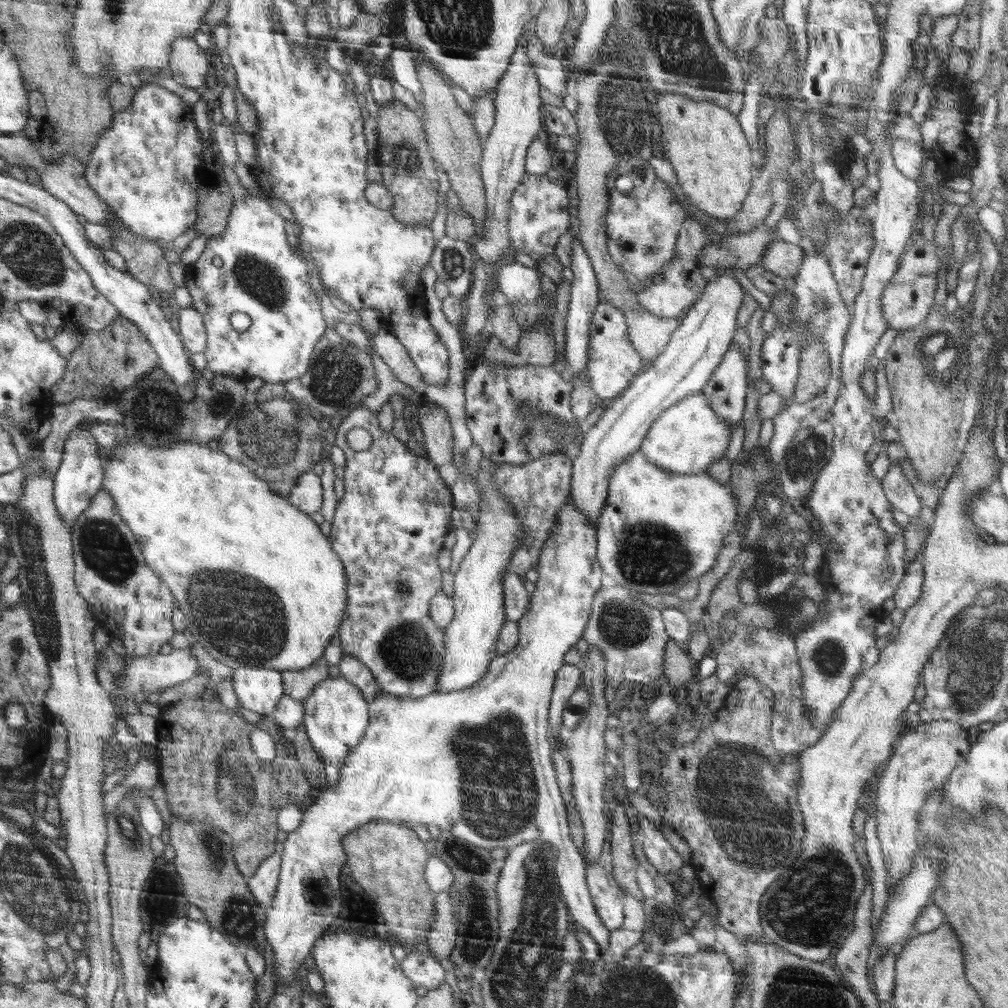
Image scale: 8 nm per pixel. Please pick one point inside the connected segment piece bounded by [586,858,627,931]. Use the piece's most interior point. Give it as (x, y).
(609, 901)

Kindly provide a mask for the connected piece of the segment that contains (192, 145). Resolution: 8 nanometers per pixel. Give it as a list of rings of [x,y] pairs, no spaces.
[[[149,83],[135,92],[132,103],[123,112],[115,113],[113,124],[100,135],[96,148],[85,165],[85,179],[95,190],[119,223],[146,240],[168,240],[184,234],[199,219],[198,188],[208,180],[203,176],[202,154],[212,142],[202,141],[192,117],[192,107],[176,94]]]

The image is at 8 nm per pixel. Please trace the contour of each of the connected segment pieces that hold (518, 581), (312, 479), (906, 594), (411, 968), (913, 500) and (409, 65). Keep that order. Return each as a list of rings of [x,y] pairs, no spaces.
[[[506,570],[502,585],[504,585],[504,613],[506,621],[518,622],[524,614],[528,614],[528,607],[532,602],[531,594],[525,591],[524,578]]]
[[[314,471],[304,473],[286,499],[306,514],[318,511],[323,503],[321,478]]]
[[[918,554],[916,560],[906,567],[905,576],[894,594],[896,608],[912,607],[920,598],[923,588],[923,554]]]
[[[423,947],[409,951],[400,966],[403,966],[403,971],[416,987],[432,990],[445,982],[445,972],[439,960]]]
[[[901,461],[889,466],[888,472],[881,480],[886,498],[892,503],[893,508],[898,508],[906,513],[909,518],[916,518],[922,510],[923,503],[914,493],[912,485],[902,471]]]
[[[394,48],[389,55],[390,70],[396,82],[413,93],[416,101],[420,103],[422,102],[422,86],[418,81],[413,56],[413,48]]]

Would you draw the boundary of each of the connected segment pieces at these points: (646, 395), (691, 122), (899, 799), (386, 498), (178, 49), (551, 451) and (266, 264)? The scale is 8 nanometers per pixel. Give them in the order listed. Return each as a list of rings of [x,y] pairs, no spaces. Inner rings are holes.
[[[722,268],[721,273],[712,277],[704,285],[702,294],[687,308],[678,328],[672,333],[665,350],[630,383],[627,390],[623,390],[605,408],[600,420],[584,432],[584,440],[575,453],[572,454],[571,498],[577,509],[582,511],[597,525],[598,517],[602,514],[603,506],[610,496],[610,478],[617,466],[623,464],[632,453],[639,450],[652,423],[664,410],[674,406],[679,400],[690,396],[692,393],[701,392],[708,379],[714,374],[716,367],[722,361],[724,354],[733,342],[736,330],[737,314],[741,309],[745,291],[740,285],[733,270]]]
[[[661,92],[654,110],[661,126],[664,158],[673,166],[687,201],[710,217],[725,222],[733,220],[749,193],[754,177],[750,146],[736,115],[712,102]]]
[[[954,721],[919,722],[913,730],[903,732],[900,744],[875,779],[873,805],[876,834],[890,887],[903,880],[912,870],[914,854],[920,848],[917,840],[919,810],[924,806],[929,792],[944,786],[952,769],[966,758],[971,747],[968,738],[968,730]]]
[[[364,404],[358,405],[356,408],[352,409],[349,414],[346,414],[346,417],[342,420],[338,429],[335,430],[335,436],[331,438],[333,444],[339,446],[345,454],[346,463],[344,467],[344,477],[343,483],[345,486],[345,495],[343,499],[339,501],[339,505],[335,508],[336,514],[334,515],[333,521],[331,522],[331,532],[330,538],[332,538],[331,546],[336,546],[336,555],[340,554],[340,558],[344,558],[344,570],[348,570],[348,614],[344,616],[344,626],[340,626],[339,643],[341,644],[341,649],[345,654],[352,655],[353,657],[359,658],[370,670],[371,673],[375,676],[379,689],[385,694],[390,693],[398,697],[410,697],[422,698],[424,696],[430,696],[430,694],[438,693],[438,673],[440,672],[440,665],[442,662],[442,655],[444,654],[444,630],[438,629],[436,623],[432,621],[430,604],[431,600],[436,597],[436,594],[439,594],[443,591],[443,578],[442,570],[438,568],[438,562],[436,562],[436,556],[442,548],[442,542],[444,542],[444,536],[448,534],[448,530],[453,528],[452,518],[452,500],[453,496],[450,496],[450,490],[446,488],[446,483],[439,478],[436,467],[434,465],[430,466],[430,474],[426,475],[424,472],[426,470],[416,470],[416,462],[418,462],[418,456],[413,452],[410,452],[409,448],[406,448],[402,441],[398,442],[394,438],[394,434],[390,431],[382,432],[382,429],[379,427],[379,420],[377,415],[368,409]],[[362,427],[364,430],[367,430],[372,435],[373,441],[368,450],[364,451],[354,451],[352,450],[345,441],[346,434],[352,428]],[[438,492],[448,492],[444,496],[444,502],[436,502],[438,498]],[[401,586],[407,586],[409,592],[407,595],[402,595]]]
[[[192,36],[177,38],[173,42],[168,73],[174,76],[176,83],[189,89],[196,89],[204,82],[208,72],[208,60],[204,49],[192,40]]]
[[[483,360],[476,363],[474,369],[468,373],[465,381],[465,423],[471,432],[473,443],[480,446],[483,458],[489,458],[494,462],[524,464],[537,458],[554,455],[555,453],[567,454],[565,444],[559,443],[559,438],[552,436],[545,427],[544,423],[536,419],[529,419],[521,415],[521,402],[528,404],[535,410],[547,412],[559,422],[565,422],[568,426],[580,427],[580,420],[571,411],[571,394],[574,381],[566,381],[560,374],[554,371],[551,365],[520,365],[510,366],[504,364],[494,364]]]
[[[246,196],[243,200],[234,200],[234,208],[230,212],[230,219],[228,219],[225,229],[216,236],[213,236],[210,241],[206,243],[199,260],[194,262],[193,265],[189,265],[186,268],[187,281],[185,287],[188,289],[191,298],[191,307],[195,308],[203,316],[205,324],[205,333],[207,336],[206,350],[204,355],[207,358],[207,366],[216,375],[232,375],[234,378],[241,378],[242,380],[248,380],[252,377],[260,377],[265,382],[276,383],[292,381],[303,376],[310,364],[310,357],[313,354],[314,348],[322,333],[327,329],[326,321],[322,316],[321,304],[316,298],[314,292],[314,286],[310,286],[310,277],[312,274],[308,274],[308,266],[306,266],[306,260],[302,260],[298,253],[294,254],[292,248],[288,246],[286,242],[286,232],[284,232],[284,220],[272,212],[270,204],[268,204],[269,198],[264,197],[250,197]],[[233,312],[244,312],[250,316],[252,325],[249,329],[242,333],[238,333],[234,327],[230,324],[230,317]]]

